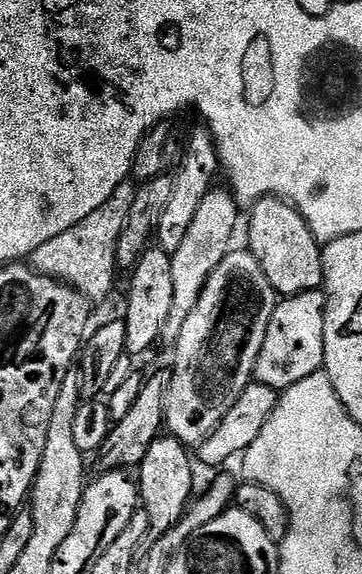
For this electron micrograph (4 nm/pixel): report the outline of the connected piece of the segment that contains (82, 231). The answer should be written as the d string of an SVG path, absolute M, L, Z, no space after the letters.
M130 180L119 184L111 197L79 221L79 225L71 225L71 229L59 233L59 237L51 237L51 241L39 245L31 256L32 270L68 283L90 302L103 300L113 287L117 241L127 223L136 191L136 184Z

